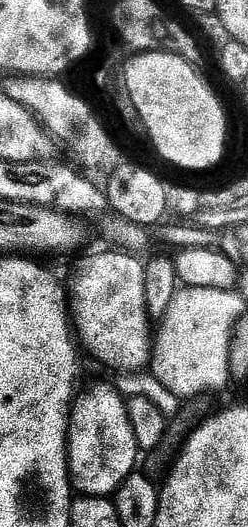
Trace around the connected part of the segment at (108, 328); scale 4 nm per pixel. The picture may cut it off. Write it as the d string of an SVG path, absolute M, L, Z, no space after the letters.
M122 249L103 251L100 255L91 255L75 271L75 284L69 287L69 307L73 312L73 327L82 346L95 359L100 359L107 367L120 367L123 371L139 371L148 366L153 358L150 320L145 314L145 263L138 254Z

